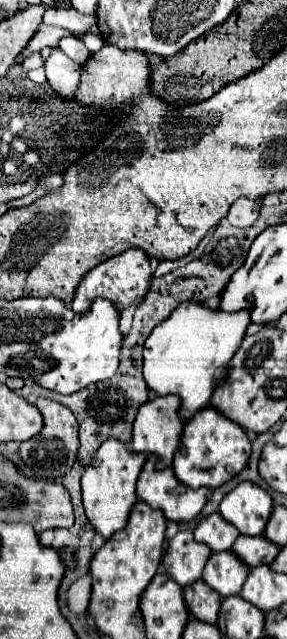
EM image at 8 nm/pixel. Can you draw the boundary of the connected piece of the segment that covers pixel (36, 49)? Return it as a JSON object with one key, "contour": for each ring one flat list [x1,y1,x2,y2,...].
{"contour":[[41,24,39,26,39,30,37,30,37,34,31,38,31,42,29,42,29,46,17,56,17,64,21,64,27,56,31,56,31,54,39,54,43,48,47,48,47,46,57,46,59,44,59,40,61,38,72,35,69,31,62,29,56,26,45,26,45,24]]}

